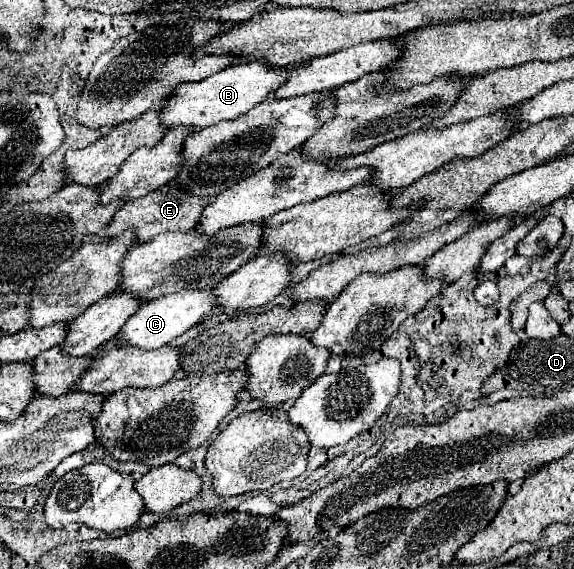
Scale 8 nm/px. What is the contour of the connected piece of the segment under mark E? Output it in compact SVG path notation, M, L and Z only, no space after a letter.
M163 185L161 189L149 193L141 199L123 203L119 207L119 211L113 215L113 219L105 225L101 235L115 237L117 233L121 233L125 229L133 229L135 243L145 243L163 231L193 231L193 223L197 223L197 215L201 215L201 207L205 207L205 203L207 203L207 199L203 199L203 197L193 197L185 191L181 191L179 187Z

